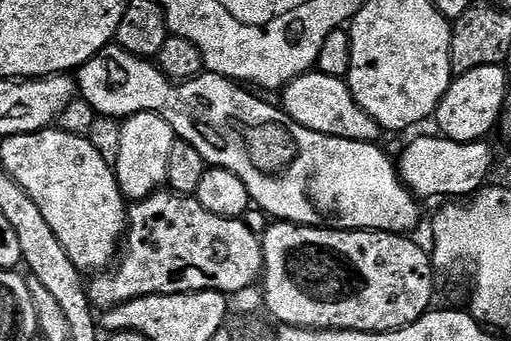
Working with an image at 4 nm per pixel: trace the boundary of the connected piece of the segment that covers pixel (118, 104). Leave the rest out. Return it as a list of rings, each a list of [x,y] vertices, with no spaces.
[[[108,46],[78,69],[77,92],[101,116],[126,118],[142,112],[158,112],[161,118],[165,118],[165,122],[169,122],[176,137],[195,147],[208,166],[224,168],[237,174],[237,178],[245,182],[245,190],[249,190],[252,205],[275,216],[271,218],[276,221],[345,232],[396,234],[411,234],[419,224],[420,201],[403,185],[396,161],[392,157],[390,160],[378,148],[378,143],[333,138],[305,130],[305,126],[293,122],[293,118],[289,118],[282,107],[275,105],[274,108],[273,105],[258,100],[254,91],[236,81],[226,80],[224,76],[204,71],[202,76],[195,76],[192,80],[172,82],[158,63],[129,54],[124,48]]]

